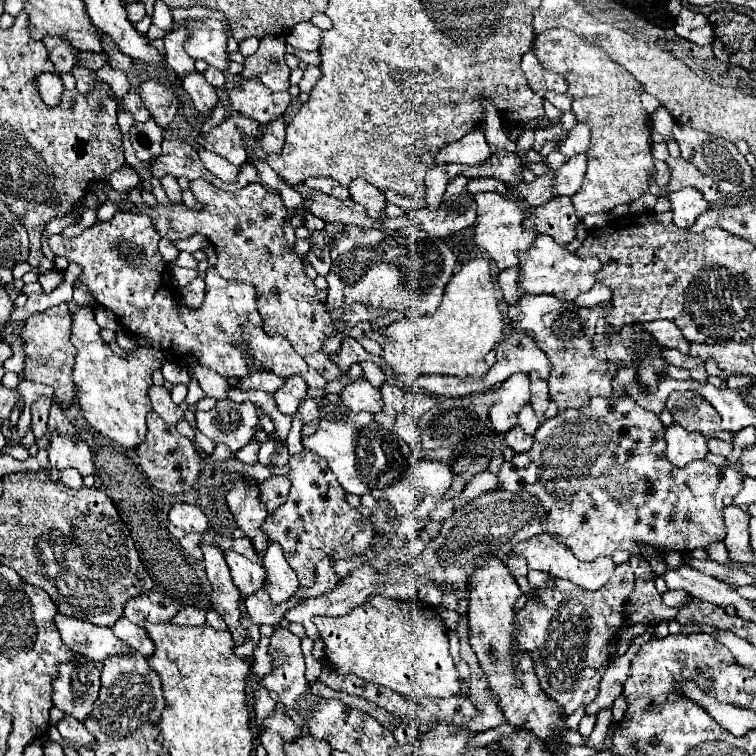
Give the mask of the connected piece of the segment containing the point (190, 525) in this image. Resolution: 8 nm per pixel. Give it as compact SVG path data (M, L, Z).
M179 502L169 510L169 520L173 526L183 528L185 532L205 532L209 526L207 516L197 506L185 502Z

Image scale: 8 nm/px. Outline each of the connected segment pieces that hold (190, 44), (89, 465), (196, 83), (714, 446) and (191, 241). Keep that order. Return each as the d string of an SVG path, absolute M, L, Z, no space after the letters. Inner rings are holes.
M183 20L173 24L173 28L187 24L191 28L191 36L185 44L187 54L193 60L205 60L209 66L217 70L227 70L231 58L227 52L227 32L223 22L219 20Z
M59 432L51 434L49 464L59 472L67 468L75 468L83 476L93 474L93 460L91 460L89 446L81 438L69 434L59 434Z
M191 72L189 76L183 76L181 84L189 92L189 96L191 96L197 112L209 114L215 108L215 104L217 104L215 88L203 80L201 72Z
M717 438L709 440L709 452L717 456L729 456L731 454L731 442L721 442Z
M193 234L193 236L189 236L187 240L173 240L173 246L175 246L177 250L185 250L185 252L189 252L189 254L205 248L207 244L209 244L209 240L207 240L205 236L201 236L201 234Z

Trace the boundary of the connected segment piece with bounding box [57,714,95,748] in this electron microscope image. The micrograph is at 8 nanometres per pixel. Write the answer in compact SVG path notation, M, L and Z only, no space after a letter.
M63 716L59 722L57 722L57 730L59 734L65 738L65 740L71 740L75 742L79 748L81 746L91 746L95 744L95 738L91 736L91 732L87 732L87 728L73 716Z

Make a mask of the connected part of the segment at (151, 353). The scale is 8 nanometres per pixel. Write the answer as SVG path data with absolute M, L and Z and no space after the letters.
M119 210L111 220L107 222L97 222L91 228L87 228L83 234L75 236L75 238L65 238L61 234L51 234L49 236L49 248L53 250L55 256L63 256L73 264L79 264L83 274L81 280L87 284L87 288L93 292L95 300L105 306L107 310L113 310L115 316L119 316L123 328L127 328L129 332L135 334L137 344L141 346L137 352L127 354L127 358L123 358L123 364L103 364L103 366L79 366L81 362L75 364L73 370L73 380L75 380L75 388L77 388L77 402L79 408L85 416L85 420L103 436L111 438L113 442L125 446L125 448L137 448L147 434L145 428L145 416L151 410L151 402L147 396L147 390L151 386L151 372L159 366L163 366L163 362L169 358L169 354L187 354L193 352L199 360L201 366L211 368L215 372L219 372L223 378L243 378L249 374L249 368L245 364L243 358L243 350L235 348L235 342L247 342L251 346L251 354L257 358L257 362L261 362L263 370L271 370L281 378L299 374L305 384L309 388L323 388L325 386L325 378L315 372L311 366L305 364L305 360L293 350L293 346L283 338L283 336L267 336L263 332L263 320L261 314L257 310L257 292L251 284L239 284L233 280L227 280L219 276L214 268L206 271L206 299L201 308L187 308L183 304L179 304L177 294L173 292L171 280L169 286L165 286L165 262L163 256L157 250L157 242L161 240L159 232L153 226L151 216L147 214L137 214L131 210Z

